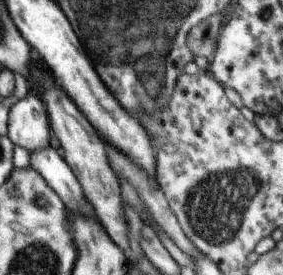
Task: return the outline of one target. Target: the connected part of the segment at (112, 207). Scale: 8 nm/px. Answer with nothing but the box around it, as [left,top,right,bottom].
[37,63,129,250]

